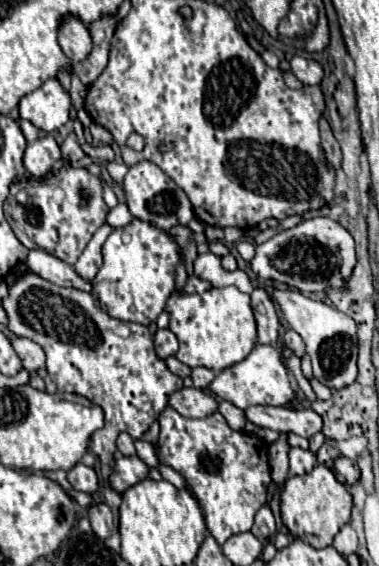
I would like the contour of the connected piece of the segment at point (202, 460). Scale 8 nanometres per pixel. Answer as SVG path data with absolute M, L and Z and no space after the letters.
M168 406L158 422L158 460L186 478L188 488L200 500L206 526L216 542L222 546L230 536L248 532L254 524L254 514L266 502L266 488L272 480L268 444L254 434L232 430L220 412L190 420Z

